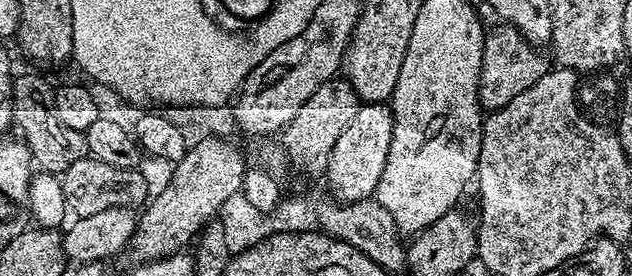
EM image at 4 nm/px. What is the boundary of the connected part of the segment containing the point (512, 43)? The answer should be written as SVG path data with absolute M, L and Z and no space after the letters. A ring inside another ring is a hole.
M501 22L500 27L489 26L484 33L482 73L478 77L478 97L481 108L491 113L510 105L518 93L526 93L530 85L538 82L550 70L550 59L541 48L533 47L516 27ZM548 59L549 63L548 63Z

